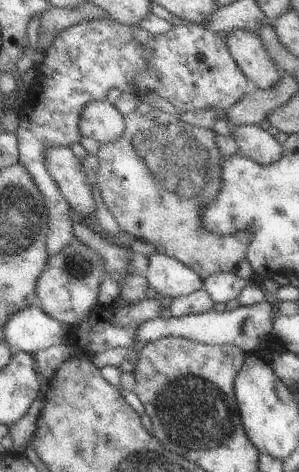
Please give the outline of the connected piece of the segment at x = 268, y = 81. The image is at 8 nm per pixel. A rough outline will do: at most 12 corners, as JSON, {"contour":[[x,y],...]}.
{"contour":[[236,30],[225,42],[244,77],[270,91],[282,70],[258,35]]}

